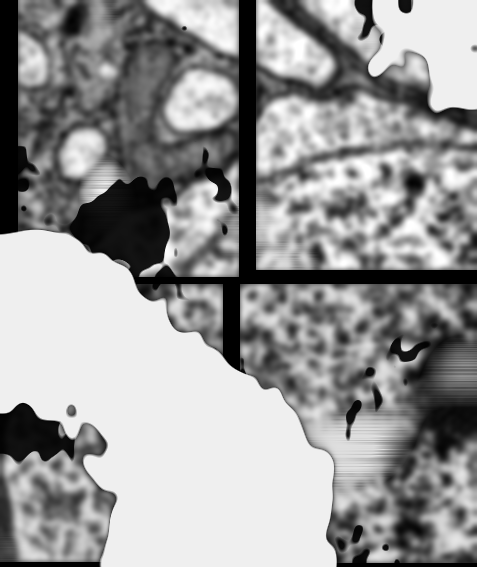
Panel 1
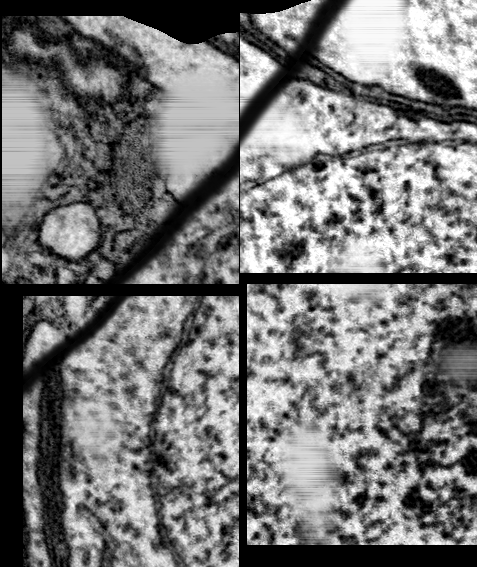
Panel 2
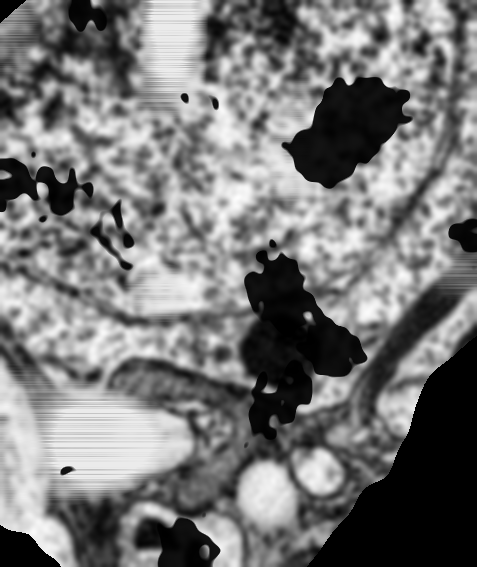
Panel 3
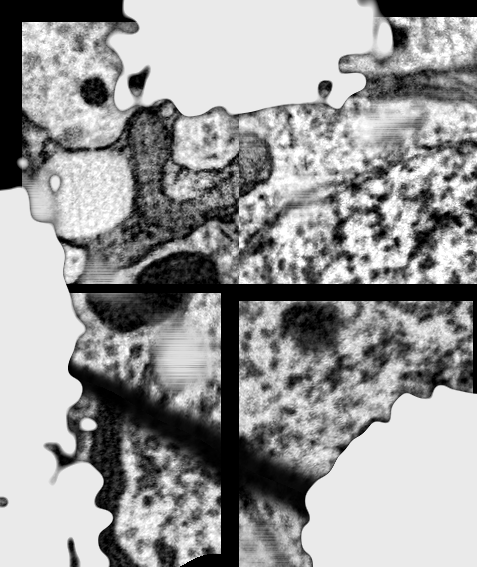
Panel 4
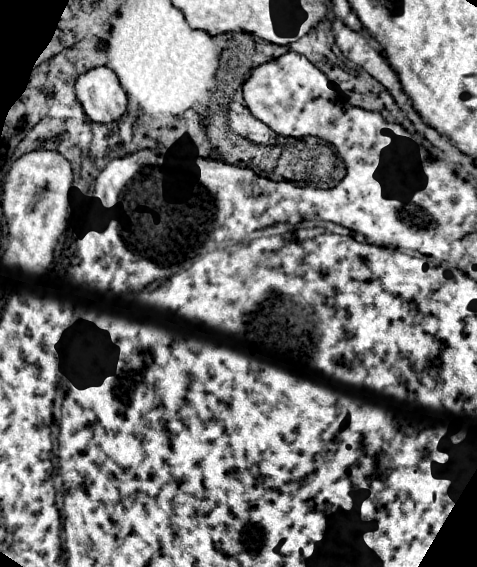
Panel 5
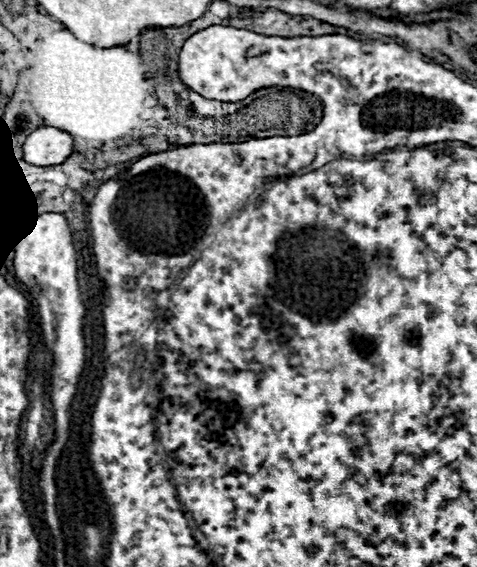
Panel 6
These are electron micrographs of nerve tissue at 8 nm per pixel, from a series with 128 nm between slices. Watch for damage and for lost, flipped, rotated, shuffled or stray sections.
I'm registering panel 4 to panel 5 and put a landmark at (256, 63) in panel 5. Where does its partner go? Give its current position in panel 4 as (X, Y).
(171, 124)

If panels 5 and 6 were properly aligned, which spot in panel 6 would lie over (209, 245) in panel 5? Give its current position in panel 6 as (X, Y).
(210, 221)

